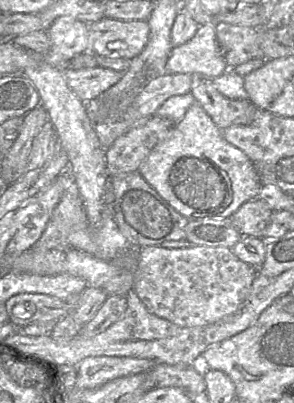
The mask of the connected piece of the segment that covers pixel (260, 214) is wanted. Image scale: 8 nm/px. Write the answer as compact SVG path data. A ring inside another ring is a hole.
M260 198L242 204L230 219L242 236L262 238L262 233L267 227L272 209Z

